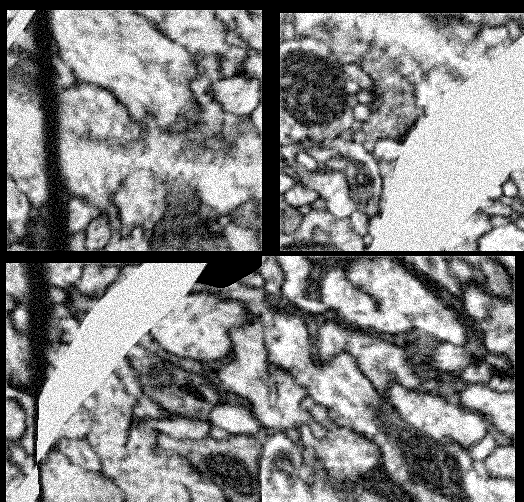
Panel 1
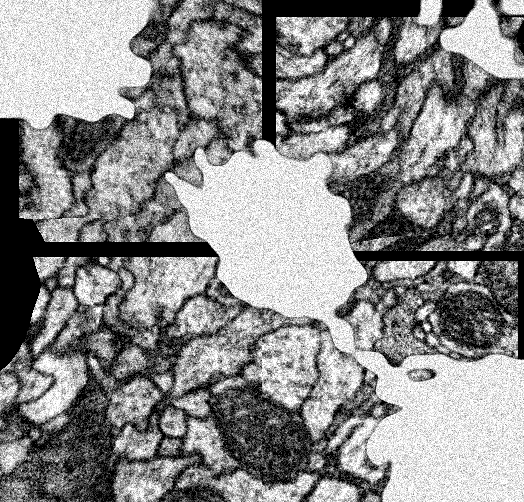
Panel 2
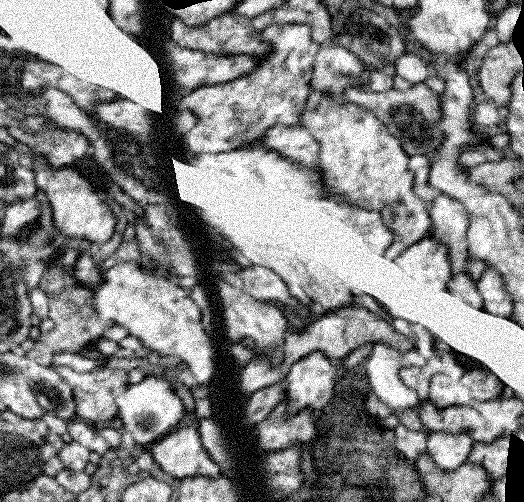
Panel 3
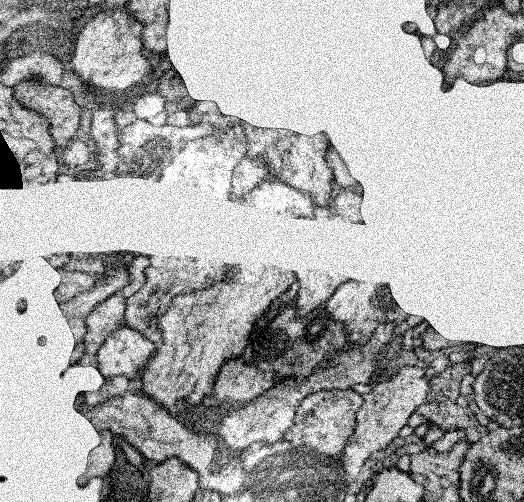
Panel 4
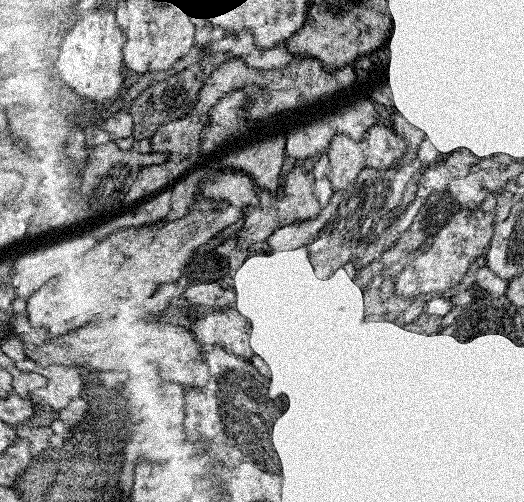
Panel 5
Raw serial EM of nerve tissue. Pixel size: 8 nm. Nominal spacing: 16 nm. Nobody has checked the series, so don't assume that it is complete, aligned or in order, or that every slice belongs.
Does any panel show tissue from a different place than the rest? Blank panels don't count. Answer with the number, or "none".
none

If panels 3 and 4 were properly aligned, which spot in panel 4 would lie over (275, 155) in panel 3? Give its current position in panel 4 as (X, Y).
(261, 184)

